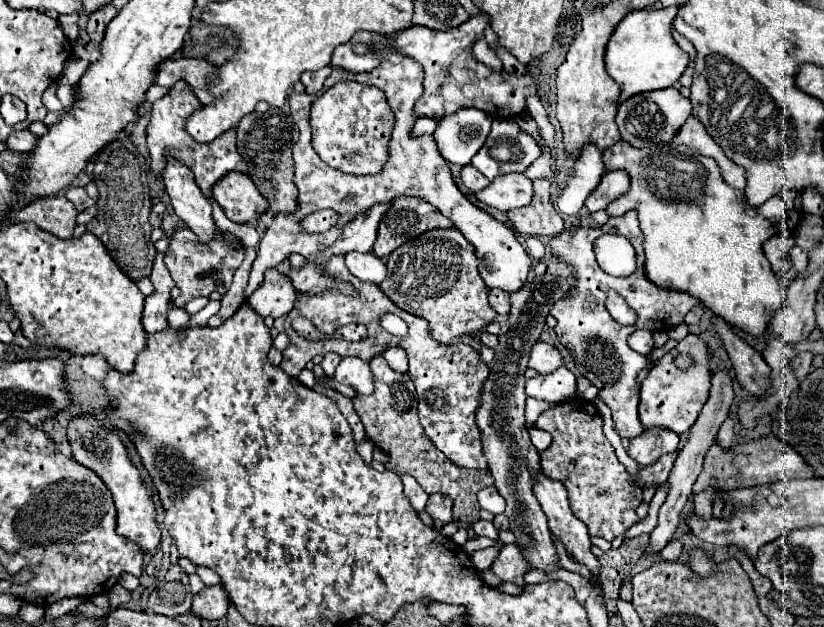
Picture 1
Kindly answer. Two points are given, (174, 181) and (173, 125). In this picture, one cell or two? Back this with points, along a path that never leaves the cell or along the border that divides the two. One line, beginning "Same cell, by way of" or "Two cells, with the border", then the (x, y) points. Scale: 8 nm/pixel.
Two cells, with the border (166, 192), (161, 174), (164, 170), (164, 155), (171, 154), (193, 171), (197, 186), (199, 186), (201, 192), (210, 201)

